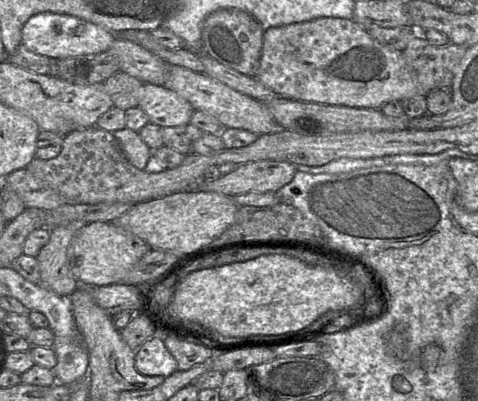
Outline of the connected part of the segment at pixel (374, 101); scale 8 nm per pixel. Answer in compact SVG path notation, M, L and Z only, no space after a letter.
M334 17L266 29L259 67L254 77L285 98L364 109L378 109L393 100L427 95L412 74L402 51L382 45L353 19Z

